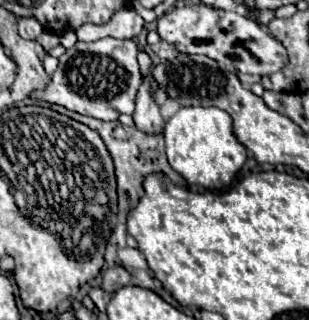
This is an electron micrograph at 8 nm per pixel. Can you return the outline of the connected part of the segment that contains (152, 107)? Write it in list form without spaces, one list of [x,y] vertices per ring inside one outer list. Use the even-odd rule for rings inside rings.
[[[138,51],[138,63],[140,63],[140,71],[142,71],[142,85],[140,85],[138,95],[136,95],[136,109],[132,115],[134,123],[142,131],[162,133],[164,121],[160,119],[160,109],[158,109],[154,95],[152,95],[152,77],[150,77],[152,59],[148,53]]]

